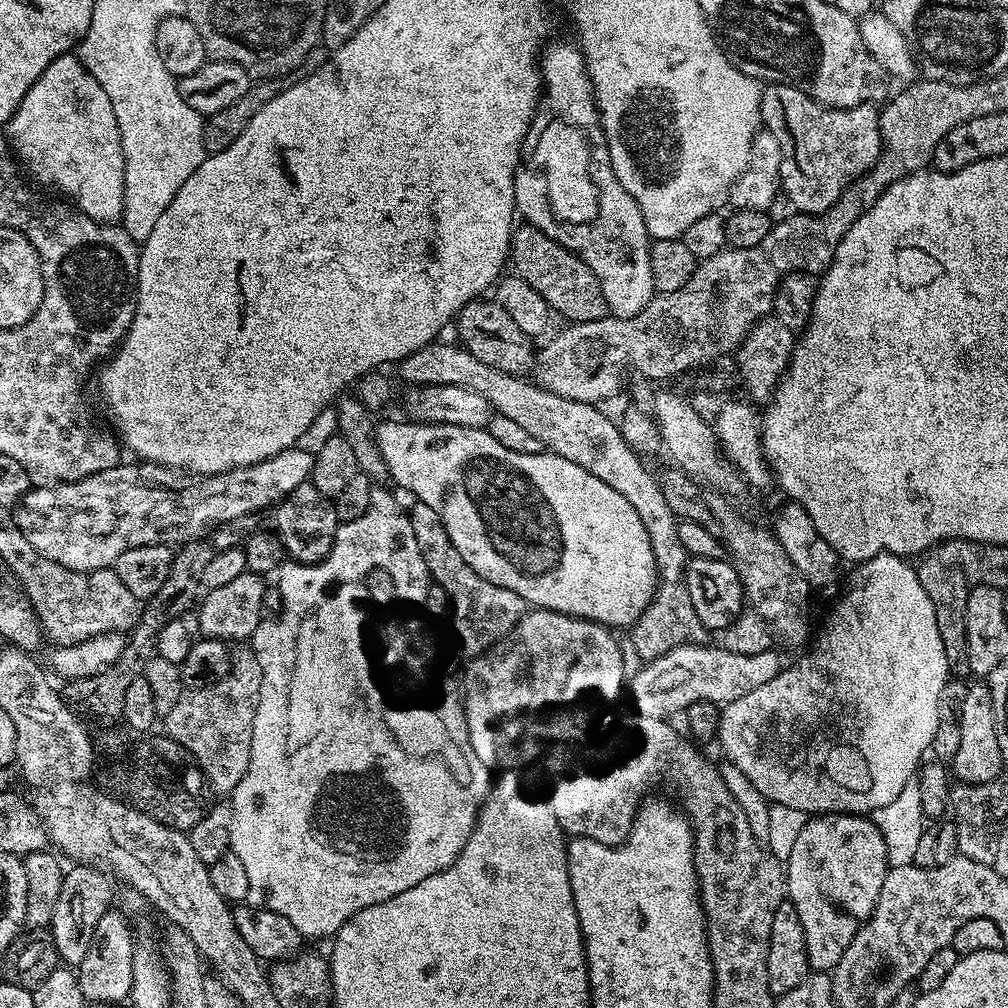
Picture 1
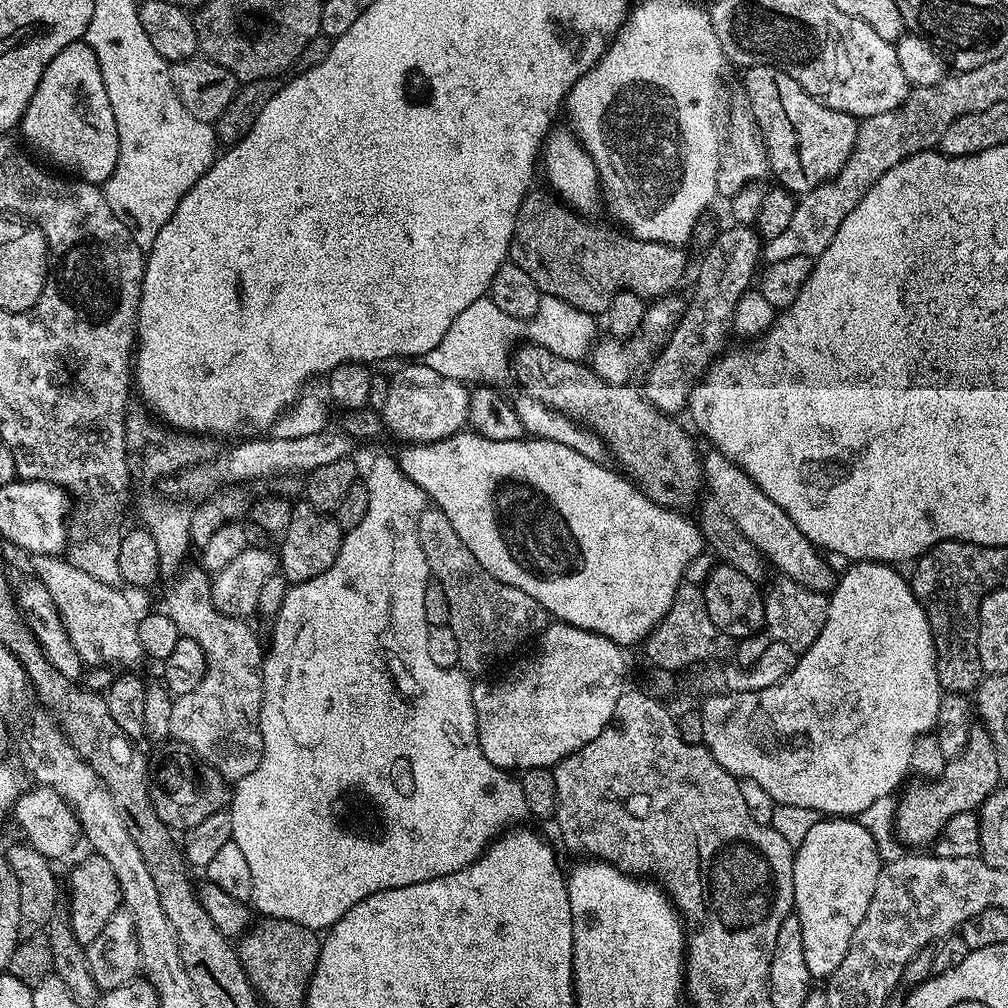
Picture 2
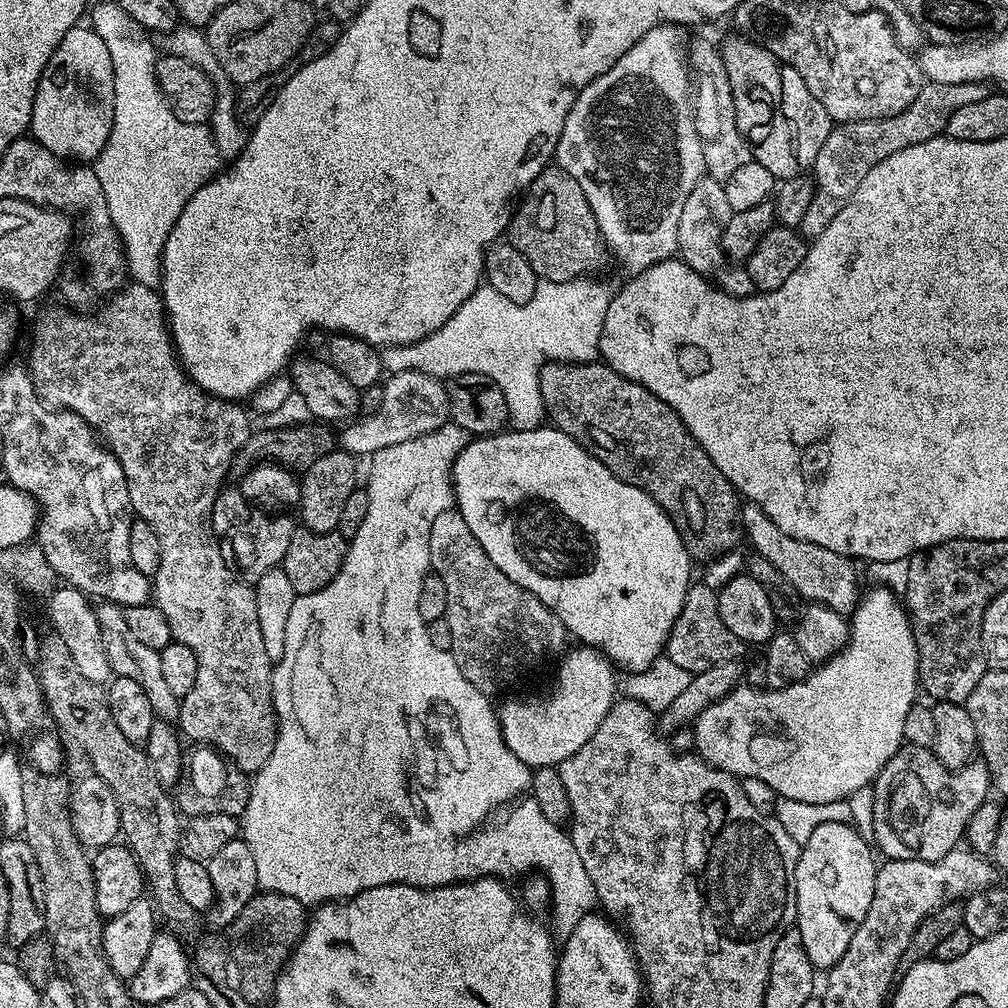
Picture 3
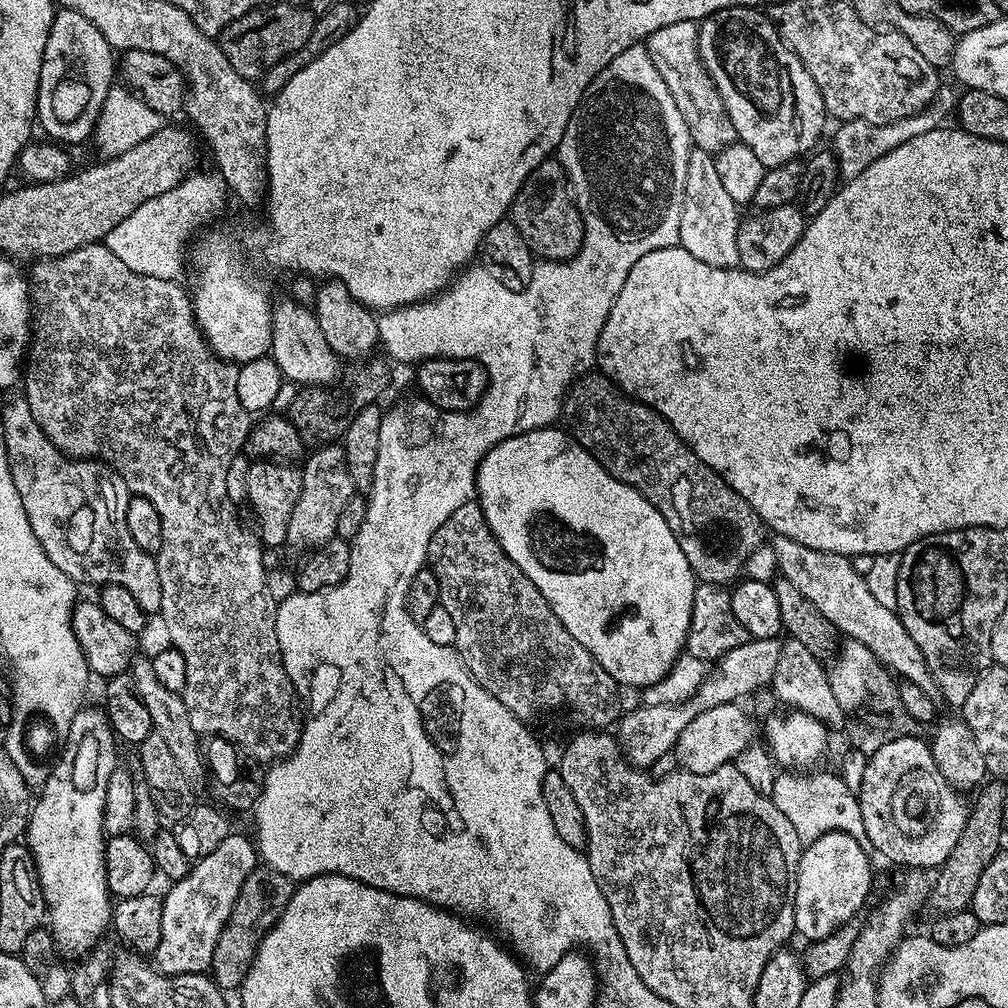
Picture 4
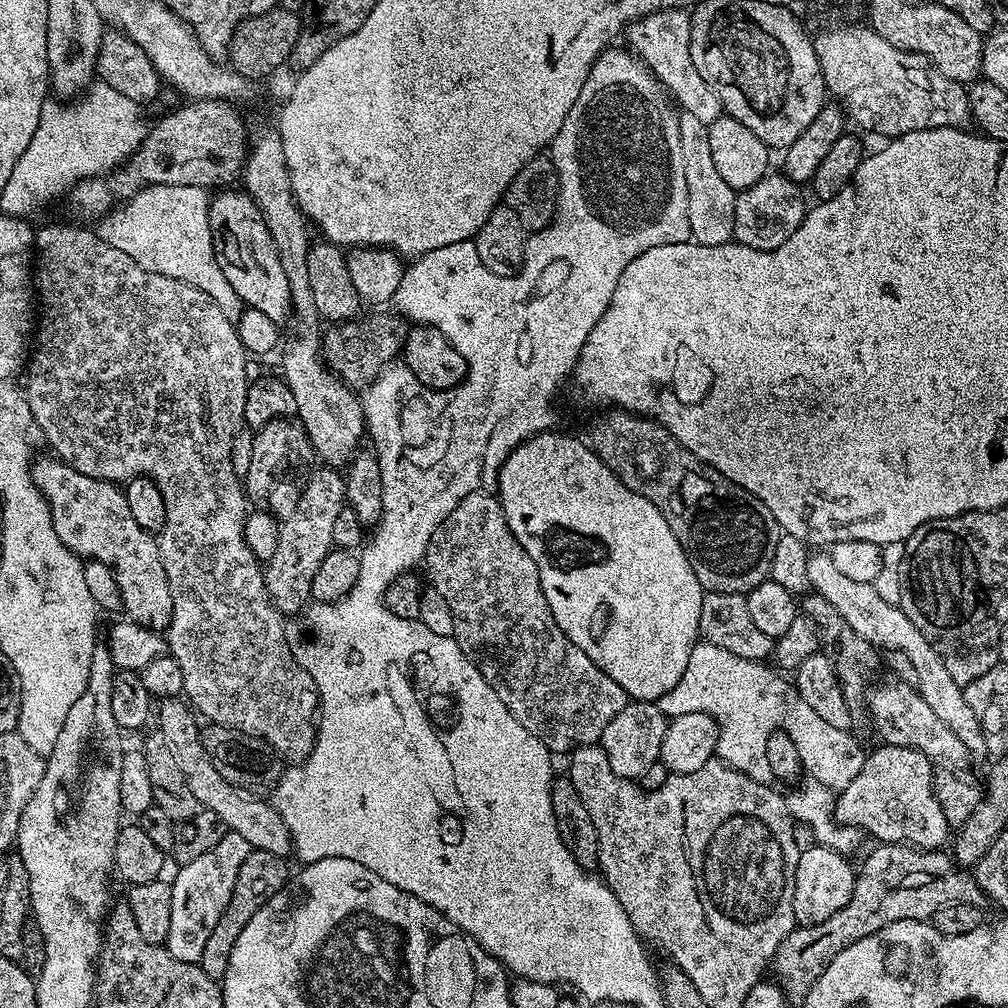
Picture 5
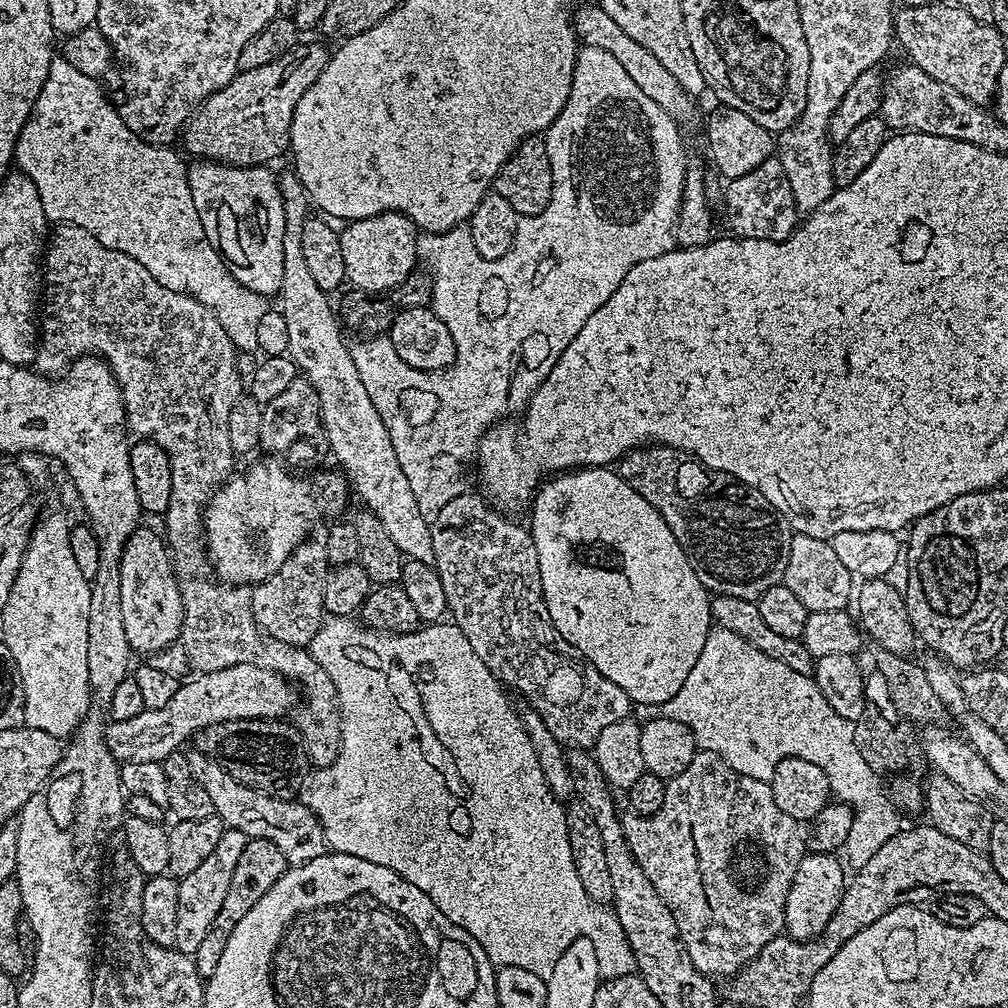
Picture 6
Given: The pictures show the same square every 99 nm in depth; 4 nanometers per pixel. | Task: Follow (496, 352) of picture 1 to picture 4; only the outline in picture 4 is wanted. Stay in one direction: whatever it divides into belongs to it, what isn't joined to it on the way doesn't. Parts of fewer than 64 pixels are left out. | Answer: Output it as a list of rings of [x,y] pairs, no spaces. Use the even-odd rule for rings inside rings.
[[[592,370],[573,380],[565,392],[562,420],[572,439],[579,442],[610,475],[638,490],[638,494],[645,496],[660,511],[662,518],[666,518],[699,583],[728,586],[744,572],[744,564],[766,535],[758,514],[742,494],[734,491],[713,468],[698,458],[698,454],[694,454],[694,450],[690,450],[686,442],[682,442],[682,438],[678,438],[676,431],[650,405],[627,396],[607,376]]]

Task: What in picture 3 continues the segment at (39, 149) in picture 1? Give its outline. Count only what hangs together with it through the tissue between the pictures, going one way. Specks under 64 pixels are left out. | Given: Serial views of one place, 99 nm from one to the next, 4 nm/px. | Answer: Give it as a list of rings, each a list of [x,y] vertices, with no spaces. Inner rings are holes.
[[[91,26],[72,28],[46,62],[32,107],[31,139],[61,158],[93,162],[102,154],[114,123],[114,69],[104,36]]]

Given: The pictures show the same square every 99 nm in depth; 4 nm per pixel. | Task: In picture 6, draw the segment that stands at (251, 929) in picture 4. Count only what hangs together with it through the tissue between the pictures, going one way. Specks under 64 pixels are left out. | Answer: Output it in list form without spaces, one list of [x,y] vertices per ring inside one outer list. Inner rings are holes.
[[[249,839],[246,850],[242,850],[242,858],[238,858],[238,866],[230,877],[226,898],[214,917],[214,922],[210,925],[210,931],[203,936],[196,951],[194,959],[200,976],[207,978],[214,974],[222,958],[222,950],[226,950],[226,942],[230,942],[230,934],[234,934],[234,926],[242,922],[250,906],[254,906],[254,902],[258,902],[258,898],[262,898],[262,894],[266,894],[266,890],[270,890],[270,886],[274,886],[274,882],[278,882],[278,878],[282,878],[282,874],[288,871],[289,867],[289,862],[282,854],[282,850],[278,850],[274,842]]]

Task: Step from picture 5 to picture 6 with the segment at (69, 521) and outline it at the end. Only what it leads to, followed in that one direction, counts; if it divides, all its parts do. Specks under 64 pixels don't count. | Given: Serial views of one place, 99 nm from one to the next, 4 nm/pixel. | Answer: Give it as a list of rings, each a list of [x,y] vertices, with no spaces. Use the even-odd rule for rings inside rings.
[[[137,527],[120,559],[122,623],[133,653],[160,652],[179,641],[184,622],[180,582],[176,579],[166,540],[152,528]]]

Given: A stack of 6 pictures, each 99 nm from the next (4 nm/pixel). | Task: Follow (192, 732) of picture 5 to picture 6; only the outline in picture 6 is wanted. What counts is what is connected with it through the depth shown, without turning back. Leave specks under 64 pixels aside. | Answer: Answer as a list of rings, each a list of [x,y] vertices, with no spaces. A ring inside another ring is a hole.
[[[189,751],[187,757],[194,778],[198,778],[198,786],[202,786],[206,794],[210,794],[210,802],[214,802],[216,815],[227,827],[242,830],[242,834],[246,834],[253,840],[274,842],[274,846],[282,850],[282,854],[292,866],[325,855],[326,845],[320,819],[303,802],[296,801],[295,804],[292,800],[284,800],[288,798],[259,792],[257,788],[246,786],[235,780],[218,762],[214,762],[209,756],[204,756],[198,751]]]

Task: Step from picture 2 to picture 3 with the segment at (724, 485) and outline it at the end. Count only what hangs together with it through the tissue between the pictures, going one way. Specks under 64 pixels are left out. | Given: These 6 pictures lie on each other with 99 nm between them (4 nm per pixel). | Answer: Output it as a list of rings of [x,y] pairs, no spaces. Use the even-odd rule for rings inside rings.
[[[745,503],[740,510],[740,522],[745,537],[752,539],[754,552],[766,558],[777,570],[782,570],[782,578],[790,582],[797,597],[814,604],[825,604],[835,612],[851,613],[855,609],[861,595],[861,581],[851,569],[851,559],[834,554],[834,550],[822,550],[822,546],[802,542],[798,538],[790,538],[790,534],[782,534],[757,504]]]

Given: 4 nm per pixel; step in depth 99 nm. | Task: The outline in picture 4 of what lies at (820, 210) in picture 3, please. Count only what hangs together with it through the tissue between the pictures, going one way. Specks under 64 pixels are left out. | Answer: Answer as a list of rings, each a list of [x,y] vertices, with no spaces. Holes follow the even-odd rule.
[[[941,86],[927,108],[923,108],[921,112],[915,112],[913,116],[900,118],[898,122],[875,124],[865,120],[843,121],[837,127],[840,129],[837,130],[836,137],[833,138],[832,145],[830,145],[840,167],[841,177],[845,181],[858,178],[858,174],[862,174],[862,170],[866,170],[866,166],[878,162],[878,158],[882,158],[882,154],[890,154],[890,150],[898,150],[898,146],[902,146],[922,134],[930,134],[930,130],[941,127],[947,121],[944,119],[955,113],[957,103],[958,92],[948,86]]]

